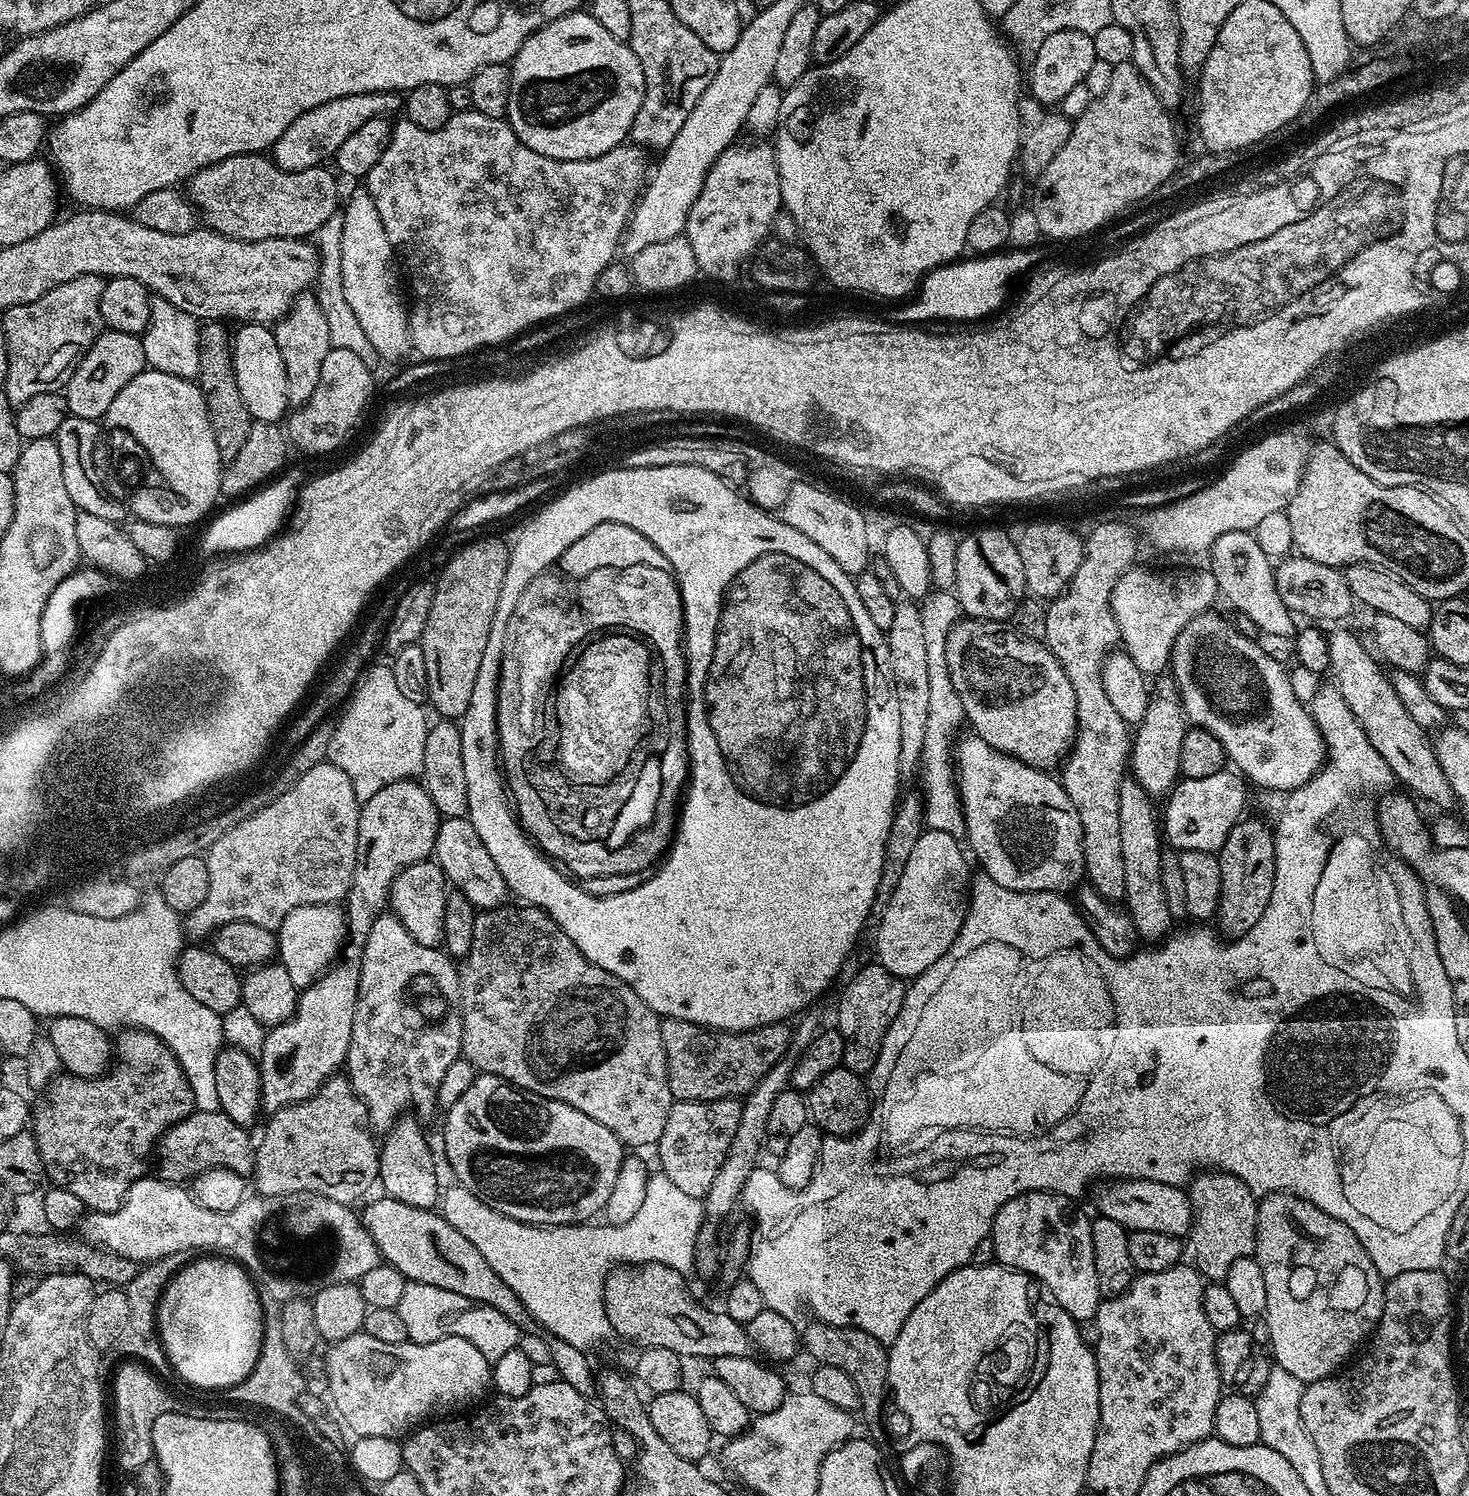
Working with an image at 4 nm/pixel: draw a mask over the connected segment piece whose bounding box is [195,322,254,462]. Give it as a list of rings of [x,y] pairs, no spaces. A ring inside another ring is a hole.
[[[208,322],[201,327],[195,381],[202,390],[202,398],[206,398],[206,410],[214,430],[214,442],[218,442],[221,461],[227,462],[238,454],[238,450],[242,450],[254,421],[248,413],[246,402],[242,402],[242,390],[238,390],[238,378],[234,374],[232,361],[232,336],[224,328],[227,327],[220,322]]]

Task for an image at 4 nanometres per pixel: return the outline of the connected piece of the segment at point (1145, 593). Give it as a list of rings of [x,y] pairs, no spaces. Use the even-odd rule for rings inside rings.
[[[1133,566],[1122,574],[1112,591],[1112,609],[1118,622],[1123,651],[1128,653],[1134,666],[1138,666],[1138,670],[1142,670],[1145,677],[1155,678],[1169,667],[1172,647],[1186,622],[1190,622],[1195,616],[1201,616],[1215,605],[1212,603],[1218,600],[1220,587],[1214,574],[1207,567],[1200,568],[1197,572],[1168,572],[1165,576],[1160,572],[1151,572],[1148,568],[1140,567]]]

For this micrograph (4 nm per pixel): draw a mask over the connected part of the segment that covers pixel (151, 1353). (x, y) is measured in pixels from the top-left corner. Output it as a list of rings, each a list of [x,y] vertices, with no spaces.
[[[170,1254],[163,1256],[161,1260],[145,1263],[137,1271],[135,1278],[123,1289],[126,1303],[130,1305],[130,1319],[122,1330],[122,1338],[118,1338],[116,1348],[124,1358],[131,1358],[156,1374],[164,1371],[167,1373],[170,1368],[168,1357],[164,1355],[164,1348],[160,1345],[160,1337],[156,1331],[156,1307],[160,1305],[160,1296],[164,1292],[164,1287],[181,1266],[181,1254]]]

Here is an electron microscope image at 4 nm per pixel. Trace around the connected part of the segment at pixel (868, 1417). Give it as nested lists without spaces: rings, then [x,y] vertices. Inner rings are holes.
[[[812,1322],[808,1329],[802,1332],[802,1348],[816,1359],[817,1365],[838,1366],[838,1370],[846,1370],[854,1387],[858,1389],[860,1406],[859,1419],[870,1431],[876,1432],[880,1428],[880,1419],[886,1416],[886,1401],[889,1399],[888,1390],[888,1348],[878,1342],[866,1330],[857,1328],[839,1328],[833,1324]]]

